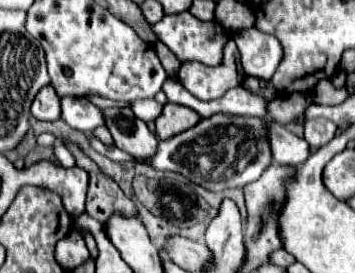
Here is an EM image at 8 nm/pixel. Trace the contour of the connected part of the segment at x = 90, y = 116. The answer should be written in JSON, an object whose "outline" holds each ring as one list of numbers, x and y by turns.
{"outline":[[61,98,61,118,75,130,93,132,105,124,103,112,87,98]]}

